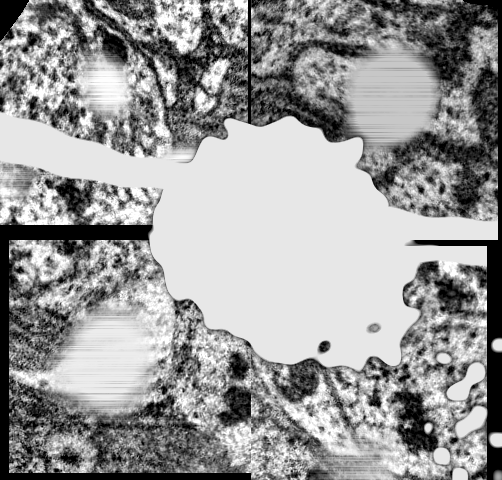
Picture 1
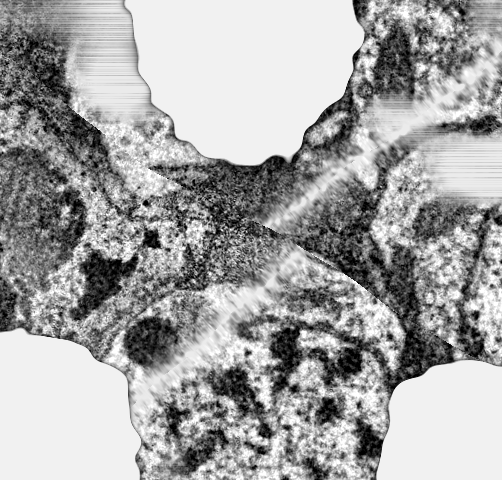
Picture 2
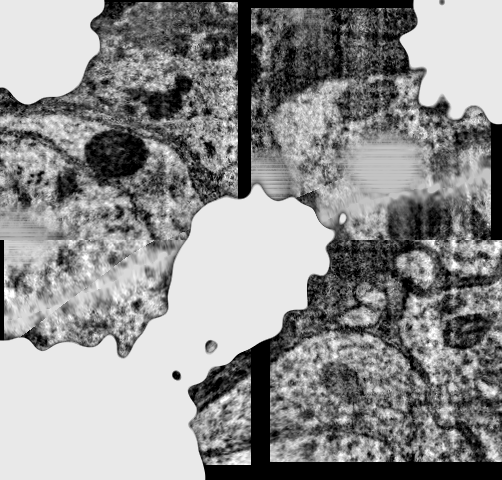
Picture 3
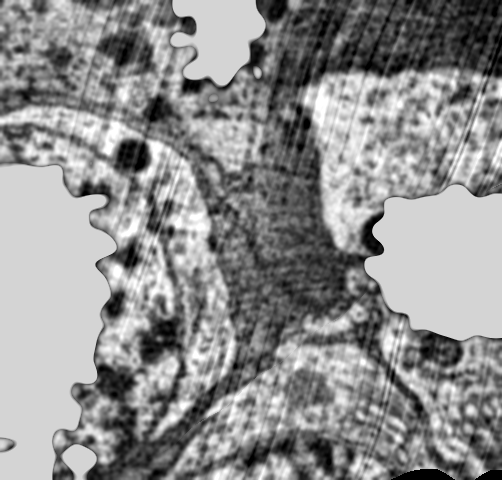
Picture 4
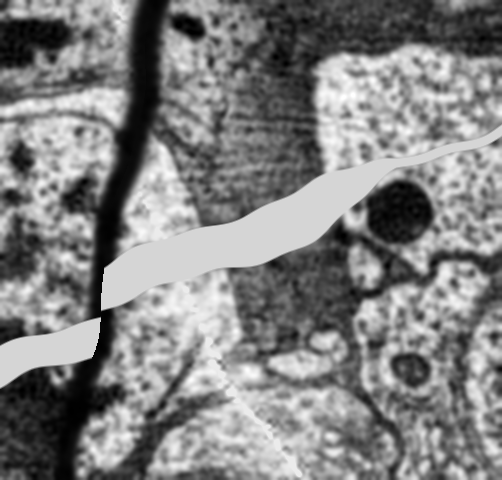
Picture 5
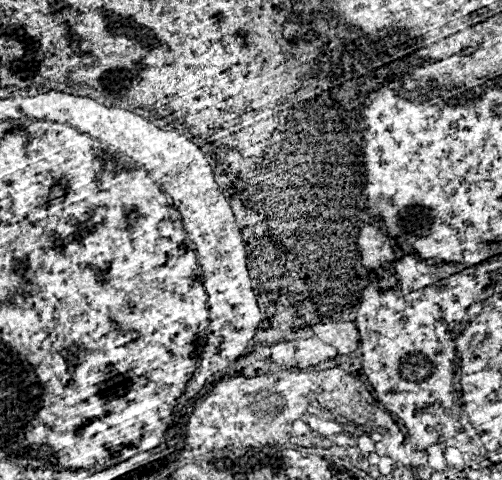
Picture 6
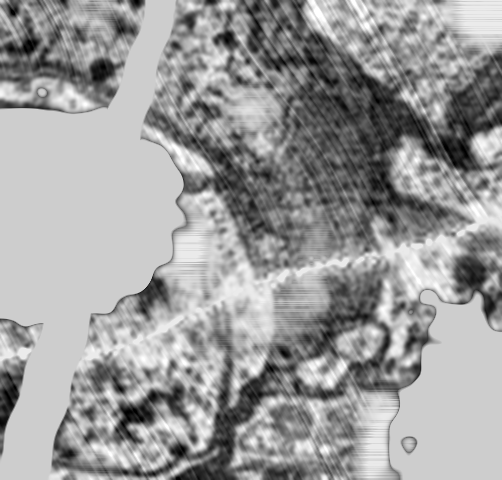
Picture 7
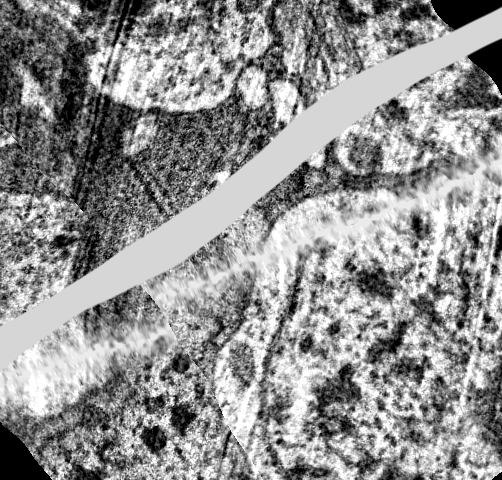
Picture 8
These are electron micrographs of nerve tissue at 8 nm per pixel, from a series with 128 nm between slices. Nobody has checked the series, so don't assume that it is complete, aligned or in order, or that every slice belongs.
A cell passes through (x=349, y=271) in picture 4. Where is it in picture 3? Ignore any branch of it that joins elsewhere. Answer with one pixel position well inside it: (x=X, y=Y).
(x=414, y=264)

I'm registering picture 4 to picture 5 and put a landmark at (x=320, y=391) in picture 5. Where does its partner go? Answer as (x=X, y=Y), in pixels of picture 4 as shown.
(x=336, y=350)

